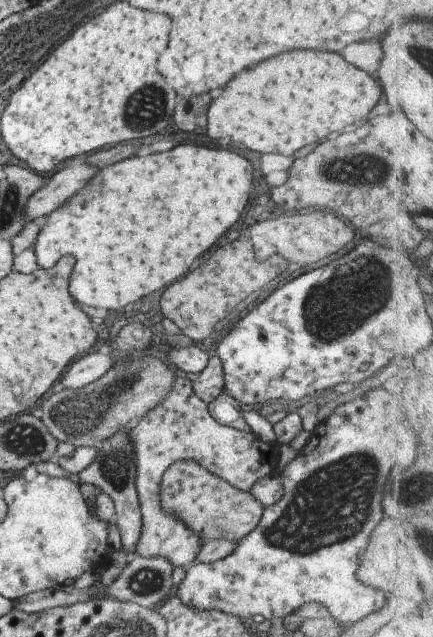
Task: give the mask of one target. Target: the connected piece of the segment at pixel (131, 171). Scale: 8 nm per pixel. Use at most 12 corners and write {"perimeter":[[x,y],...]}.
{"perimeter":[[193,144],[105,166],[53,209],[39,268],[75,302],[171,284],[241,216],[253,168]]}

